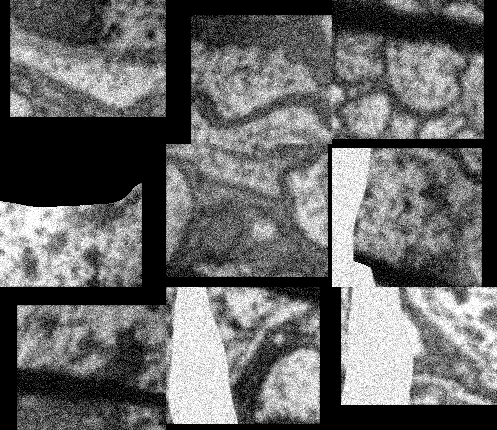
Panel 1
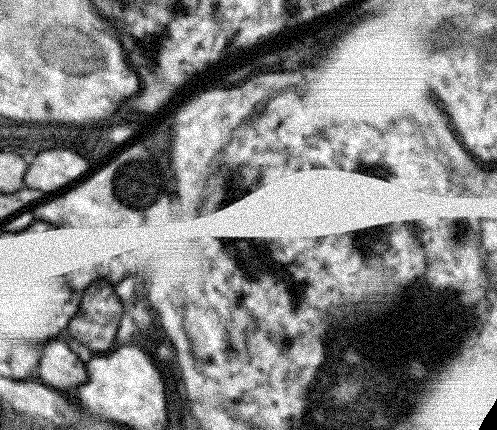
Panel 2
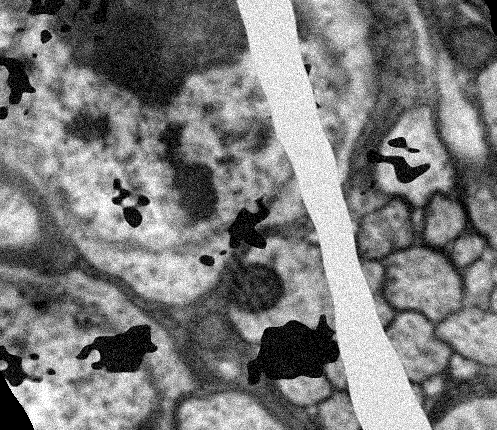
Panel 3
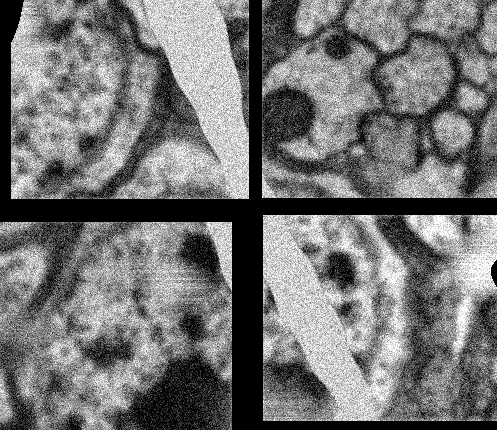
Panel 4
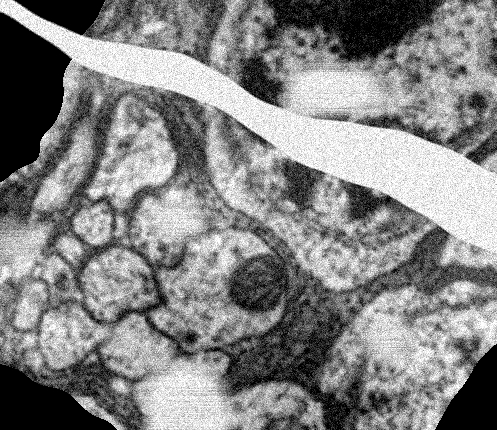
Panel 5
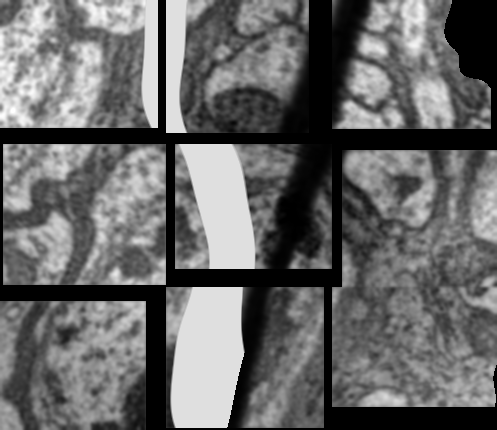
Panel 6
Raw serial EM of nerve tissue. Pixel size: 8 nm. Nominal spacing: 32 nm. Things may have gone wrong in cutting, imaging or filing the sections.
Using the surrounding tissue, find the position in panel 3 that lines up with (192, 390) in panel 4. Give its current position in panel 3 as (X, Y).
(155, 74)

